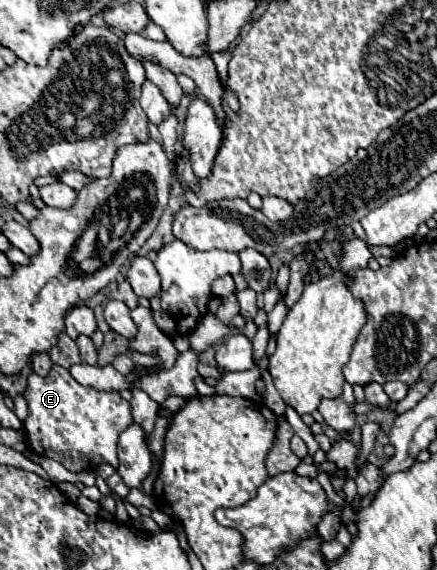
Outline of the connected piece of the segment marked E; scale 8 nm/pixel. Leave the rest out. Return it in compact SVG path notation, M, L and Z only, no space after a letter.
M54 366L46 378L34 372L28 376L26 400L28 418L24 430L34 454L48 456L76 474L94 470L100 464L118 468L118 436L134 422L130 404L118 392L98 394L96 388L90 390L90 386L78 384L66 368Z

